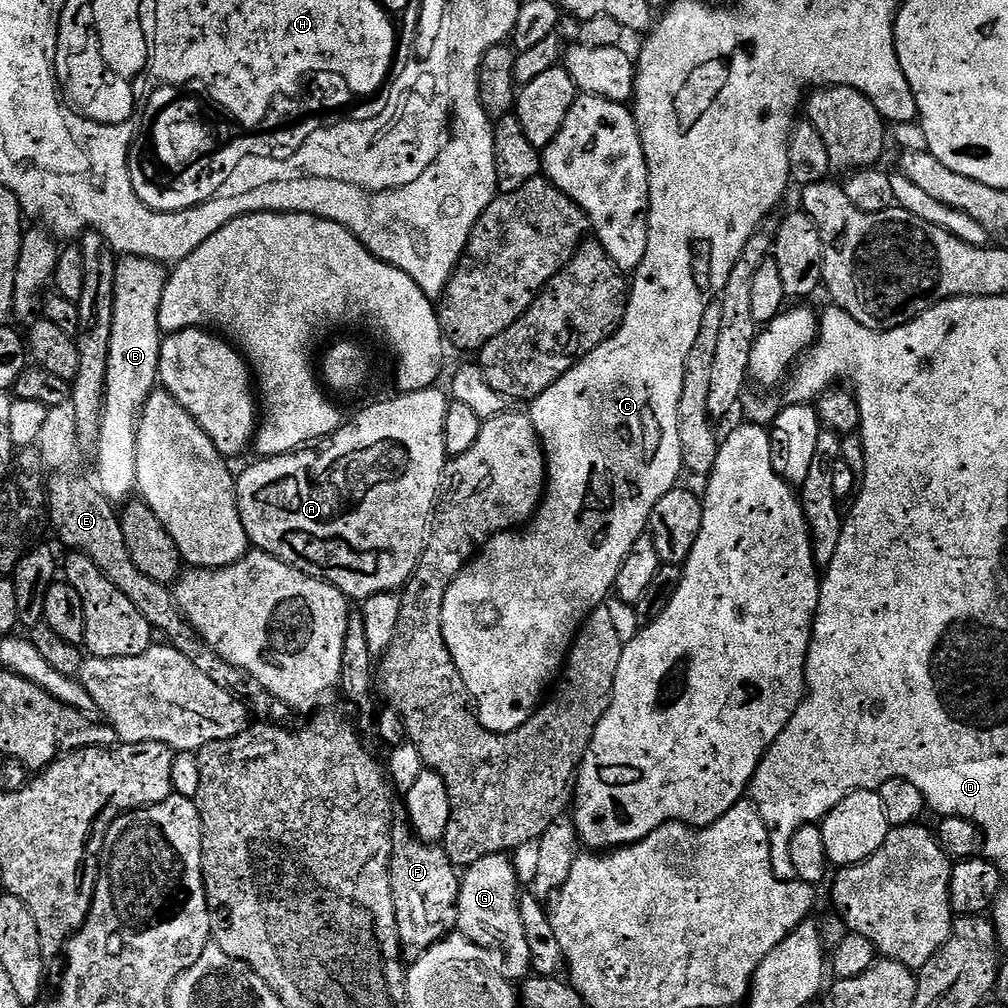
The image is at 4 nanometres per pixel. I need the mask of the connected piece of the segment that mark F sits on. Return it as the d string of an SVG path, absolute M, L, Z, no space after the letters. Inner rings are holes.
M415 834L392 837L392 889L394 890L394 906L396 907L396 925L400 934L400 946L403 955L415 962L426 950L434 947L445 936L457 931L458 898L460 897L461 873L457 865L444 853L439 843L421 840Z

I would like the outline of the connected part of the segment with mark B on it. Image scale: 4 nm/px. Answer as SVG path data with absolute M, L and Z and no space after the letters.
M124 256L116 262L107 390L104 392L103 422L96 443L96 482L103 495L114 504L123 503L137 489L137 427L150 394L157 389L160 375L162 333L158 310L169 278L164 268L161 261L141 256Z

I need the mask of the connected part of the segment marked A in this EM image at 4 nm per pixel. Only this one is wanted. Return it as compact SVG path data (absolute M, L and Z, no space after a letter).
M435 386L417 392L396 394L393 400L384 400L381 404L372 404L369 408L362 409L349 424L348 421L341 423L339 430L319 446L286 456L257 459L255 461L257 464L252 464L244 473L239 473L236 476L236 501L242 518L242 526L246 530L249 541L259 551L269 552L282 562L302 570L302 574L333 584L339 592L344 593L353 601L363 602L372 595L381 595L383 592L395 593L403 589L411 580L416 567L419 566L420 557L423 556L430 539L430 525L433 523L434 513L438 508L438 497L441 495L442 485L446 480L446 465L450 460L446 439L450 396L447 391L439 392L439 390L440 388Z

